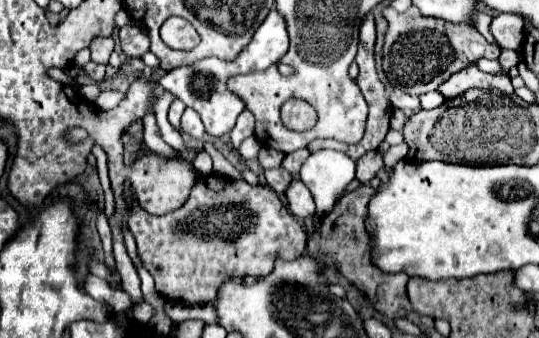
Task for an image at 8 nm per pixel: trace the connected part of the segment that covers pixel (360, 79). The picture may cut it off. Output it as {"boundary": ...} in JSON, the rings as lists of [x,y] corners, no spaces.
{"boundary":[[[367,16],[363,20],[363,26],[361,26],[361,34],[359,34],[358,52],[355,57],[355,62],[359,64],[359,76],[355,78],[359,90],[363,92],[365,100],[367,100],[367,106],[369,106],[369,118],[367,118],[367,130],[365,130],[365,136],[361,142],[357,142],[355,146],[345,146],[345,152],[353,158],[353,160],[359,160],[363,154],[367,154],[369,150],[377,150],[379,144],[385,140],[385,134],[389,130],[389,118],[391,118],[391,102],[389,102],[389,96],[385,92],[385,86],[381,84],[381,80],[377,78],[376,62],[374,57],[374,45],[376,42],[376,27],[373,22],[373,16]]]}

